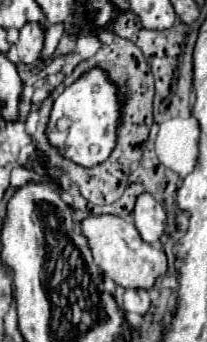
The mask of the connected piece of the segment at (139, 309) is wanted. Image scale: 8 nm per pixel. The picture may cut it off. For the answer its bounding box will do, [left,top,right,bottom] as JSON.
[123,288,151,314]

